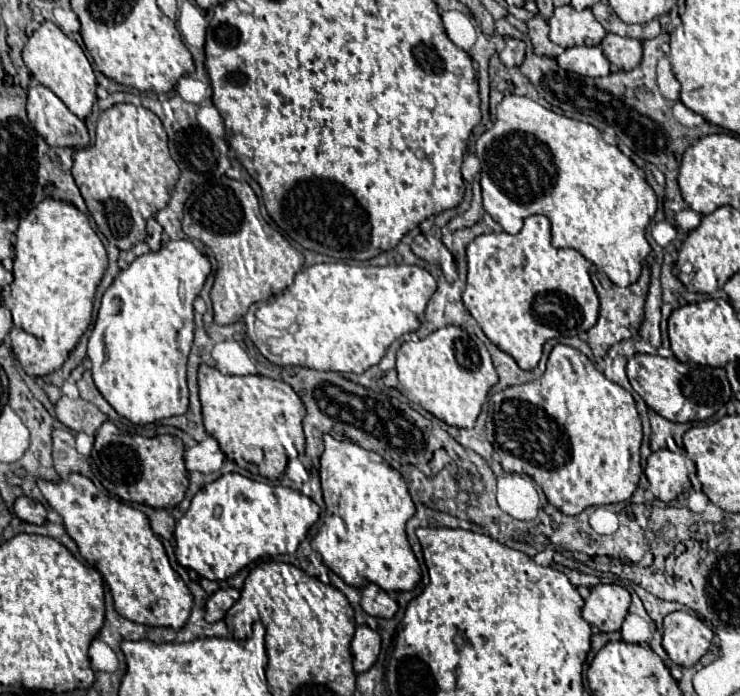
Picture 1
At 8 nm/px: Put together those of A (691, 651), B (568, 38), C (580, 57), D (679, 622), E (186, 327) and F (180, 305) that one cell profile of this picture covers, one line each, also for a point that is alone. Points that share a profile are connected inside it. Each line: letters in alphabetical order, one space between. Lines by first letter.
A D
B
C
E F

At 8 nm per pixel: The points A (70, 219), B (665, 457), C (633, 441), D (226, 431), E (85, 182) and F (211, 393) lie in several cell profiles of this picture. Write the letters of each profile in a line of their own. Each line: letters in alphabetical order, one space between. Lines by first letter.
A
B
C
D F
E

